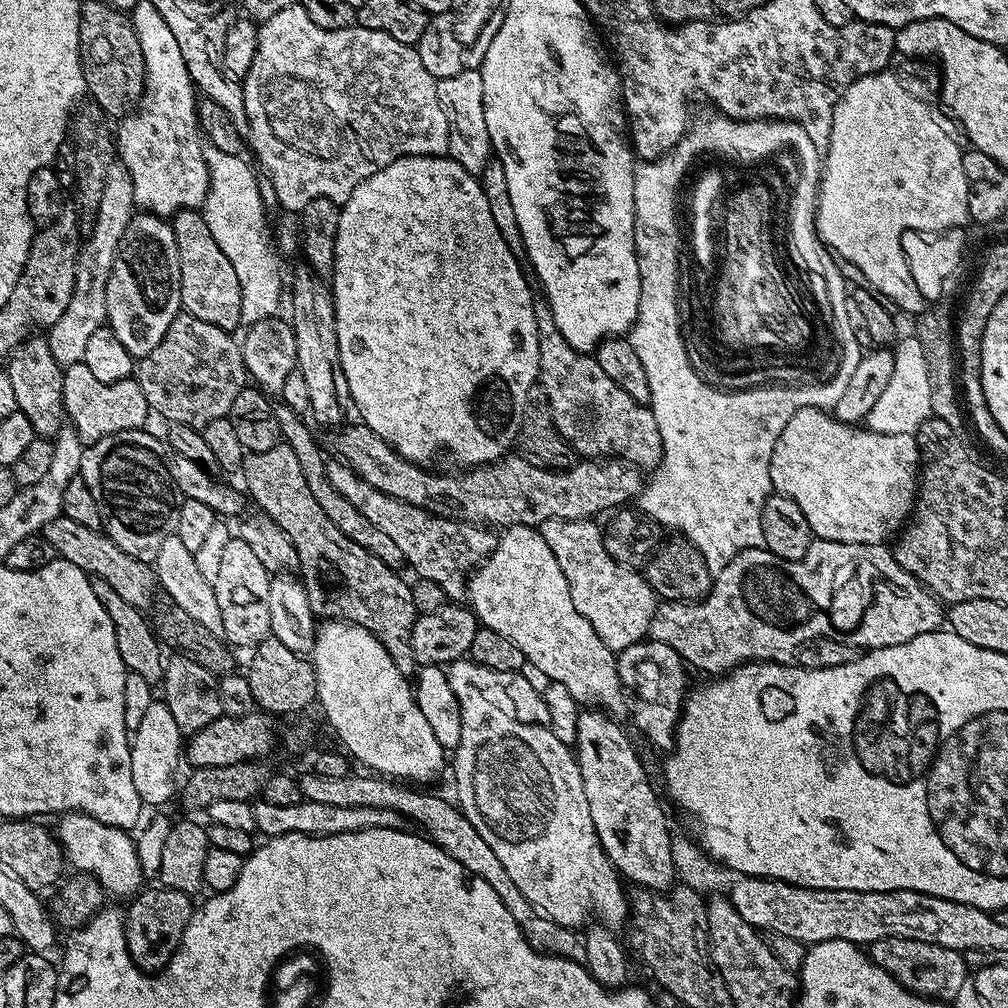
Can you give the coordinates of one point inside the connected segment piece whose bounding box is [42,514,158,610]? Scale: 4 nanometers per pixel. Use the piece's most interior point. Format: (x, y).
(92, 551)

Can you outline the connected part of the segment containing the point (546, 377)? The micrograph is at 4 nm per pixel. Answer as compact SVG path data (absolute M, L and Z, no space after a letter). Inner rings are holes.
M540 298L535 301L534 318L540 331L540 341L538 342L540 374L538 384L539 387L543 388L548 399L548 405L554 418L554 426L562 434L564 441L576 451L577 457L615 458L641 470L647 470L647 468L659 469L664 459L662 434L658 434L658 422L654 422L651 407L630 398L630 394L626 394L626 390L622 390L622 386L618 386L618 382L614 382L614 378L610 378L610 374L606 374L606 370L602 370L602 366L598 366L595 355L576 352L574 346L570 346L570 342L566 342L566 338L562 338L562 334L552 317L552 311L548 309L547 300ZM588 404L596 410L596 422L592 426L590 434L584 434L582 426L578 426L580 424L578 408L588 406Z

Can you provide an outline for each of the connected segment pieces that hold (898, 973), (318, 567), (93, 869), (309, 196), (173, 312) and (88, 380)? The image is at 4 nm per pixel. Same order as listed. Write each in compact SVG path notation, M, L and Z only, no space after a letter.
M882 938L870 945L872 962L882 966L903 988L915 992L917 996L927 996L933 1000L953 1002L958 996L962 982L970 979L970 971L963 961L962 952L955 952L946 946L930 942L918 942L914 938Z
M281 442L270 446L270 450L247 453L243 476L243 487L251 503L253 500L259 511L274 518L274 522L286 530L290 542L294 542L310 610L321 621L345 620L370 630L370 634L386 646L386 654L394 658L394 666L398 666L404 676L415 677L418 665L414 650L410 650L410 637L414 634L418 613L411 583L407 579L404 581L397 569L386 566L386 562L378 562L374 554L362 550L358 542L350 542L350 538L326 518L326 513L310 495L301 463L288 444Z
M65 812L59 820L54 835L64 850L67 863L71 867L73 864L77 873L95 877L109 897L131 898L141 891L146 877L139 865L135 839L125 829L106 826L106 822L98 822L98 818L87 816L85 812Z
M287 7L278 10L268 20L259 25L256 34L256 49L254 58L250 62L250 70L242 77L244 89L244 109L248 119L248 131L246 133L250 152L256 155L255 163L262 169L263 175L274 186L276 203L288 212L303 213L307 204L314 202L314 198L326 198L335 204L344 205L350 198L350 194L370 174L378 174L390 162L394 162L403 156L448 156L450 146L450 134L446 126L446 114L442 110L442 102L438 102L437 80L422 66L422 58L416 53L411 44L397 42L390 38L390 34L382 34L382 30L366 30L359 26L343 28L342 30L322 30L314 22L310 22L310 14L302 7Z
M141 211L126 226L114 254L114 266L106 282L107 327L118 334L133 358L139 358L162 342L162 334L170 330L170 322L181 310L178 246L172 225L163 216Z
M82 362L64 368L62 398L67 423L86 446L122 430L144 428L150 417L146 394L142 394L142 386L138 386L134 378L122 382L102 382Z

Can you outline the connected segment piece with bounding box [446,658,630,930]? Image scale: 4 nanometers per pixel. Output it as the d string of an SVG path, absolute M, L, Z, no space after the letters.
M467 658L455 660L446 671L462 714L462 738L454 750L456 761L450 764L450 772L452 768L456 775L454 800L470 826L482 834L486 846L494 850L518 890L551 920L579 929L595 918L613 930L619 929L619 924L621 927L630 915L630 900L626 892L624 896L622 877L609 862L594 830L573 749L558 742L550 730L542 695L520 672L486 670L486 666L478 666Z

